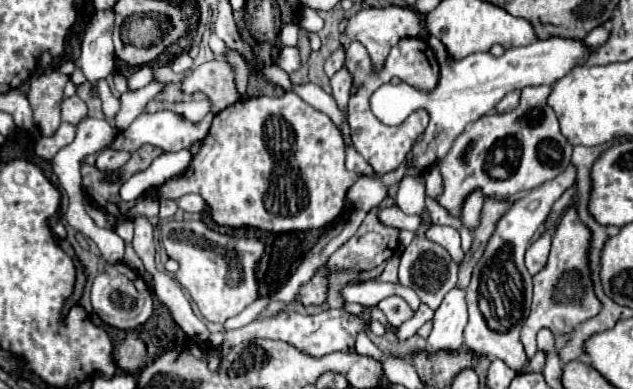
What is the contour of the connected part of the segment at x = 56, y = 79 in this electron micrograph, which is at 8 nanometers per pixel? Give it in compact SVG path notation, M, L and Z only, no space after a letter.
M51 71L31 79L29 103L33 107L33 119L43 135L53 135L61 123L61 99L69 75L61 71Z

